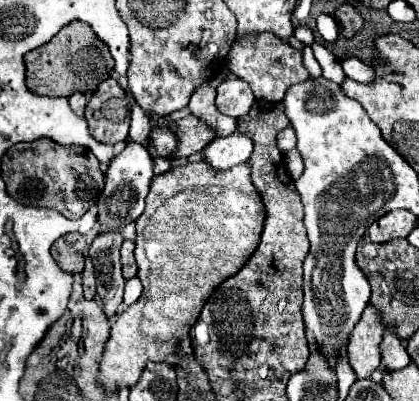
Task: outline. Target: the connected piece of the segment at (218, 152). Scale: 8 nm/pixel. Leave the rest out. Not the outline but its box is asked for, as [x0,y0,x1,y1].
[205,129,253,169]

